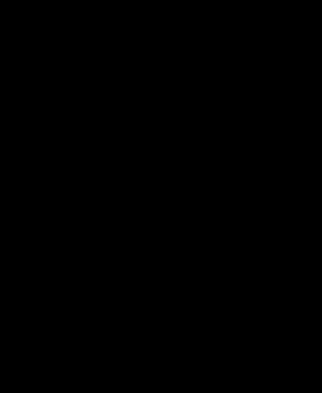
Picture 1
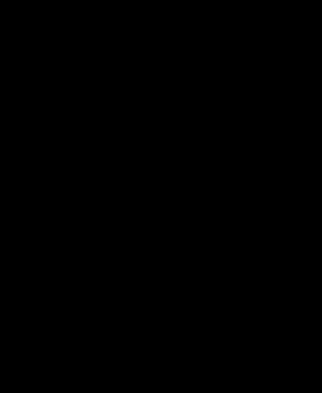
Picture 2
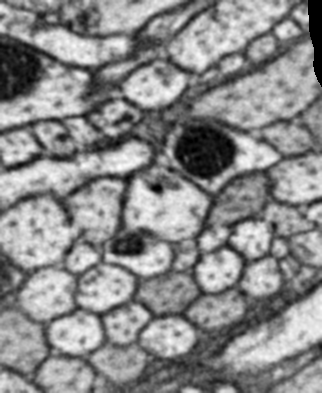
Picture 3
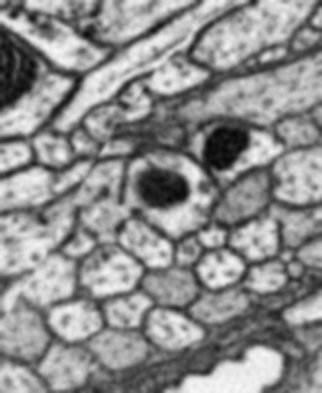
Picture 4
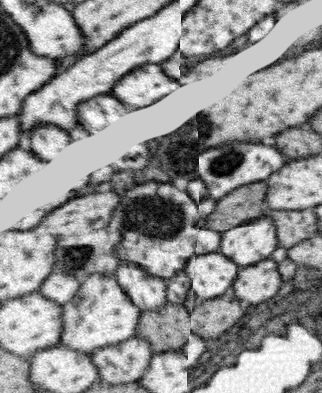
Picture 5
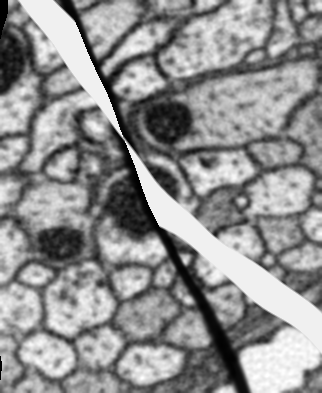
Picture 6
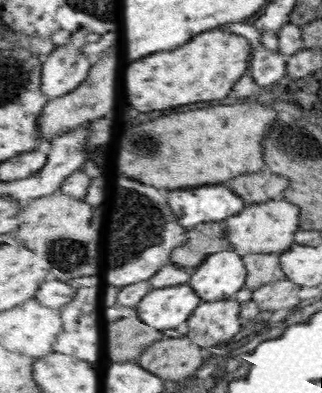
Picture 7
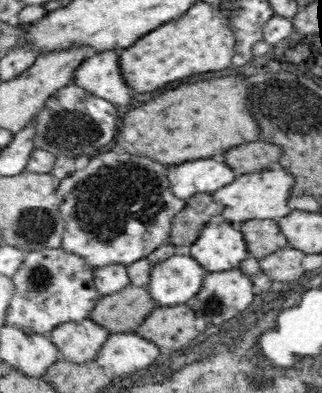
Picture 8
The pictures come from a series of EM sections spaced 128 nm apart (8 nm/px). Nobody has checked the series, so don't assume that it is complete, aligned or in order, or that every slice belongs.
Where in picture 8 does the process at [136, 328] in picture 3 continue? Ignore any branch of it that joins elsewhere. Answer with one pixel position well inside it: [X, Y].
[79, 342]

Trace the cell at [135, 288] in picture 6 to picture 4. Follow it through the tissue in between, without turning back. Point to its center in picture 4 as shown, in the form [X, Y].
[144, 241]

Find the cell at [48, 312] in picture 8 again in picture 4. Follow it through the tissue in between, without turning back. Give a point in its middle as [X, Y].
[110, 272]

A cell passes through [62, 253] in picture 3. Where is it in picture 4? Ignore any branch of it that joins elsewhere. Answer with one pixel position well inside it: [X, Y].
[5, 244]

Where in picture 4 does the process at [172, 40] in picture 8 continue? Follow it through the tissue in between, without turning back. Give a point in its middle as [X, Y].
[230, 42]

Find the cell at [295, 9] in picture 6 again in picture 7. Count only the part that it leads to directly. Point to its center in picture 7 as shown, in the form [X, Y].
[278, 13]

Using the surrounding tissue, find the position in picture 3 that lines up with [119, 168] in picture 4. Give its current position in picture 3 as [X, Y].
[104, 188]

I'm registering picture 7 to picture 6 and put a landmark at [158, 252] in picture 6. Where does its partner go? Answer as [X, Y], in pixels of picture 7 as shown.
[138, 269]

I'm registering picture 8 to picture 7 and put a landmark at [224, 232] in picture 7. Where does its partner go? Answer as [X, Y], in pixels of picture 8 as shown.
[227, 197]

